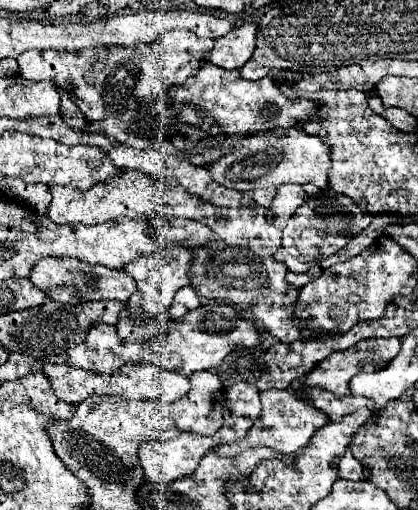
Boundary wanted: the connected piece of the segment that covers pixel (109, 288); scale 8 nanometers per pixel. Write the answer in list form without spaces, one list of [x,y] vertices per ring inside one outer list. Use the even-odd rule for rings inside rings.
[[[41,260],[37,268],[31,272],[31,282],[45,292],[49,284],[73,284],[75,288],[81,288],[83,302],[89,300],[121,300],[125,302],[135,292],[135,282],[127,272],[111,272],[109,268],[81,264],[81,260]]]

